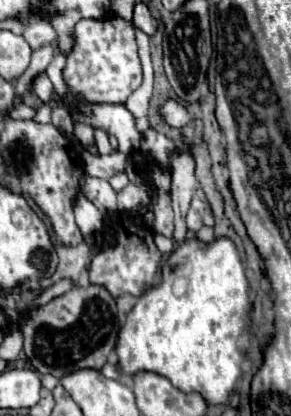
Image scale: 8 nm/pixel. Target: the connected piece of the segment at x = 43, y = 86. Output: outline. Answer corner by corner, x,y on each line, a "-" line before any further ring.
40,72
40,74
32,80
32,90
34,90
34,94
36,94
42,102
48,102
48,100
50,100
52,82
50,82
50,78
46,76
46,72

